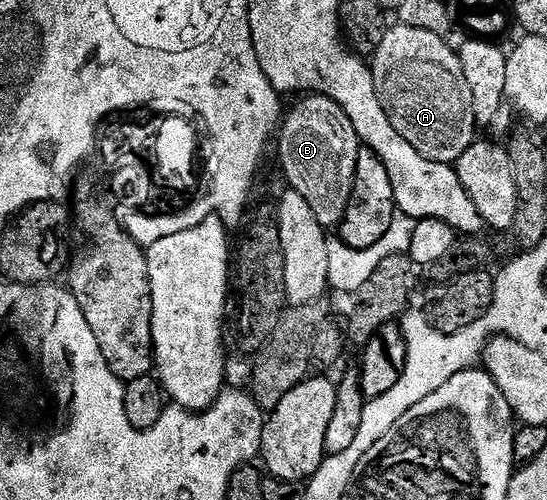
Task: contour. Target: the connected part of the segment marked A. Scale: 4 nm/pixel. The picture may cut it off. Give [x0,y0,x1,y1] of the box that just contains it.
[369,24,477,164]

